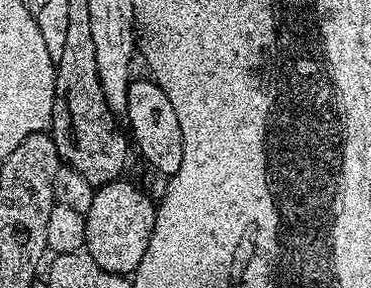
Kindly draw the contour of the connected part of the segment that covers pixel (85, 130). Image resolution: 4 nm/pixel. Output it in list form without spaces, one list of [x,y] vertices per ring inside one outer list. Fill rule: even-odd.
[[[68,18],[66,42],[54,67],[54,103],[48,131],[58,149],[59,159],[65,165],[76,168],[76,172],[80,172],[80,176],[84,176],[84,180],[88,180],[88,184],[96,188],[109,182],[119,181],[123,177],[122,169],[126,166],[128,138],[123,127],[122,130],[118,127],[118,122],[119,119],[111,112],[104,100],[104,88],[100,88],[100,76],[96,72],[96,48],[92,41],[92,19]]]

